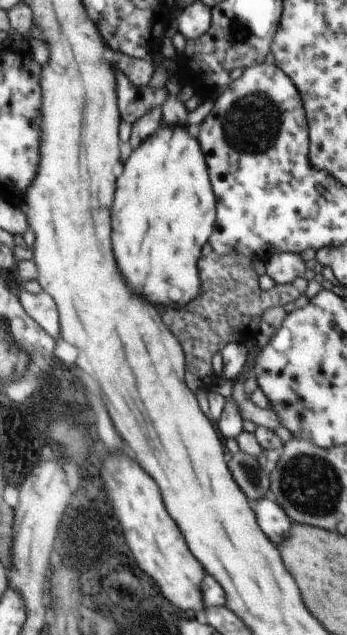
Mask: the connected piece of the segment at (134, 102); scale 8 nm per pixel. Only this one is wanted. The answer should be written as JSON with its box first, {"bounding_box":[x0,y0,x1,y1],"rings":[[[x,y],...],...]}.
{"bounding_box":[117,72,168,124],"rings":[[[117,72],[117,101],[121,120],[131,124],[142,118],[151,108],[162,107],[168,93],[164,87],[138,88],[125,74]]]}

